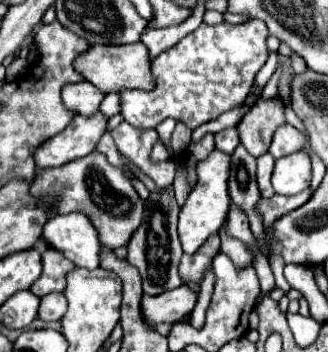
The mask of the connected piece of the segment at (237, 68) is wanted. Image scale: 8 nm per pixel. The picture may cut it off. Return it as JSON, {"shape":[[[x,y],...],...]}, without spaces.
{"shape":[[[252,19],[252,21],[242,23],[242,25],[222,23],[222,25],[210,27],[210,25],[202,23],[194,33],[186,35],[176,47],[164,51],[162,55],[158,55],[152,61],[152,69],[154,69],[154,77],[156,77],[156,89],[152,89],[152,91],[138,91],[138,89],[120,91],[124,119],[136,129],[156,129],[156,125],[160,125],[164,119],[172,117],[172,119],[182,121],[186,127],[194,130],[196,127],[200,127],[202,123],[216,119],[224,111],[234,109],[236,105],[244,103],[244,99],[250,93],[254,75],[258,73],[258,69],[268,59],[266,37],[268,37],[266,23],[258,21],[258,19]]]}

